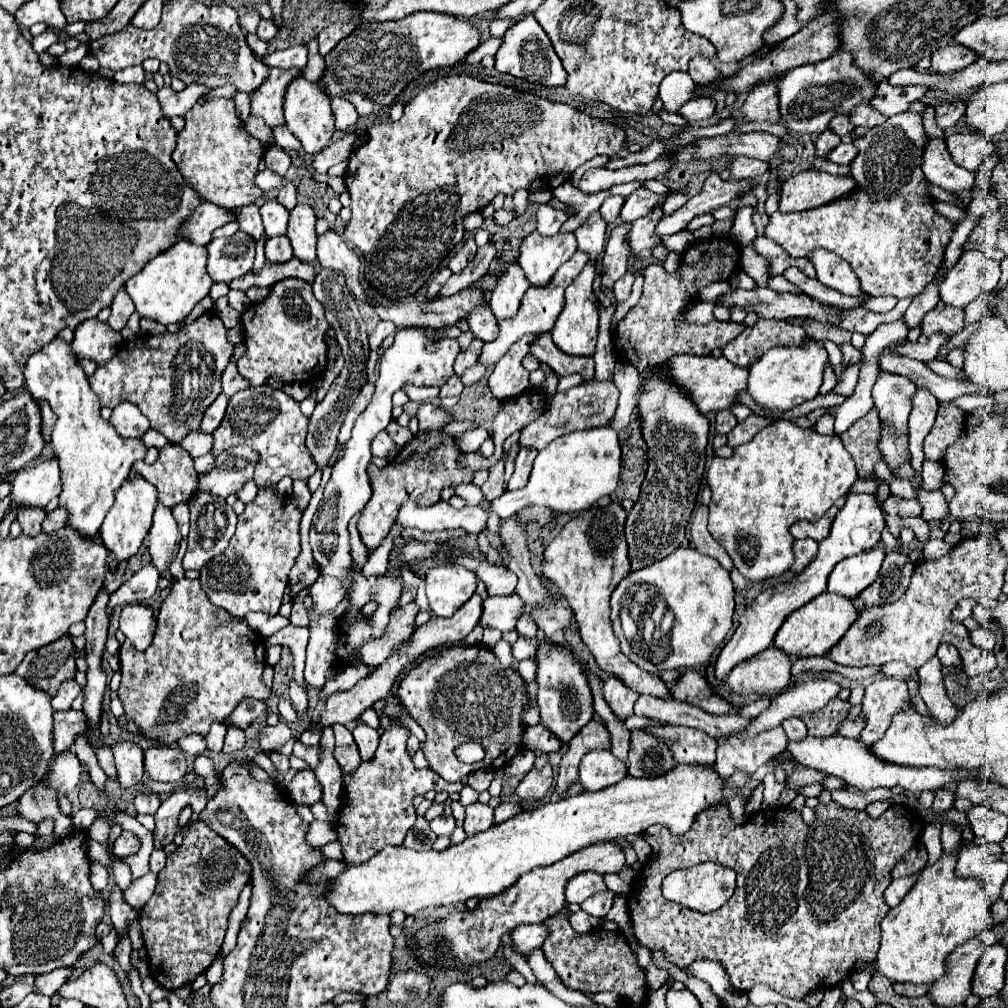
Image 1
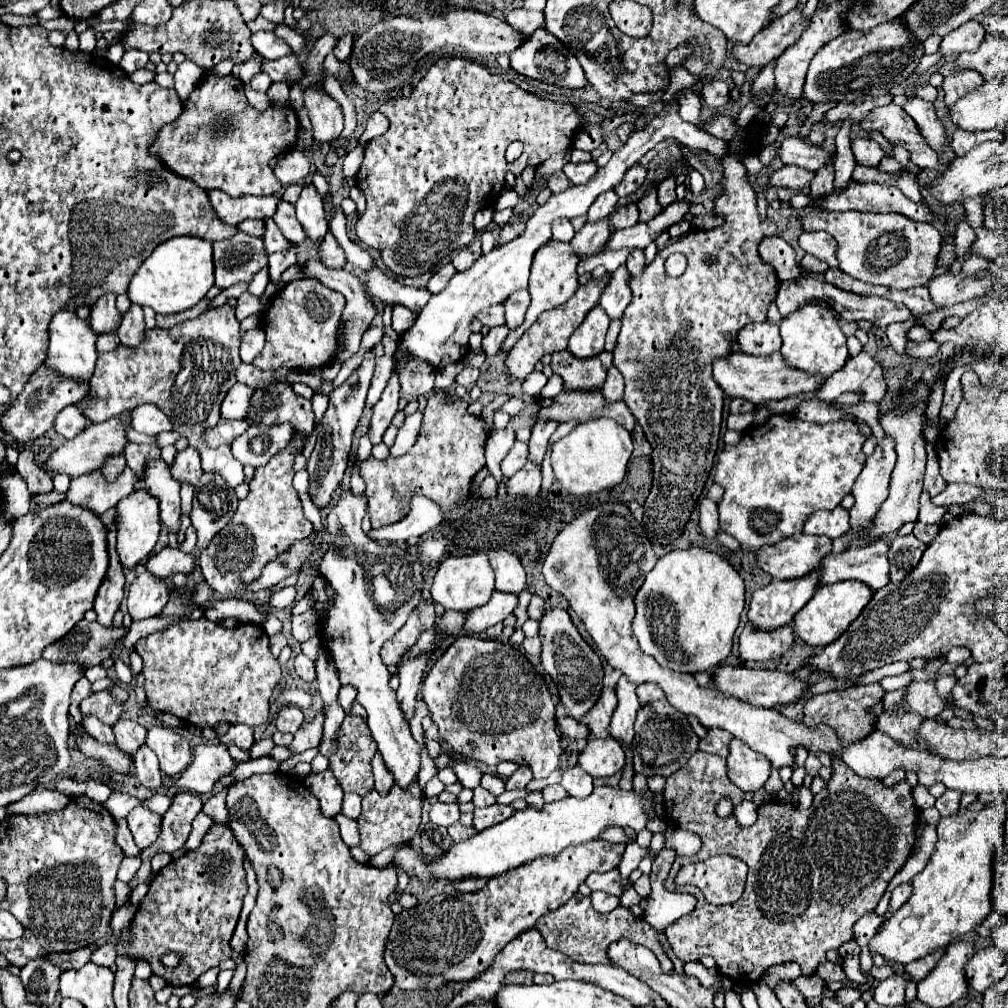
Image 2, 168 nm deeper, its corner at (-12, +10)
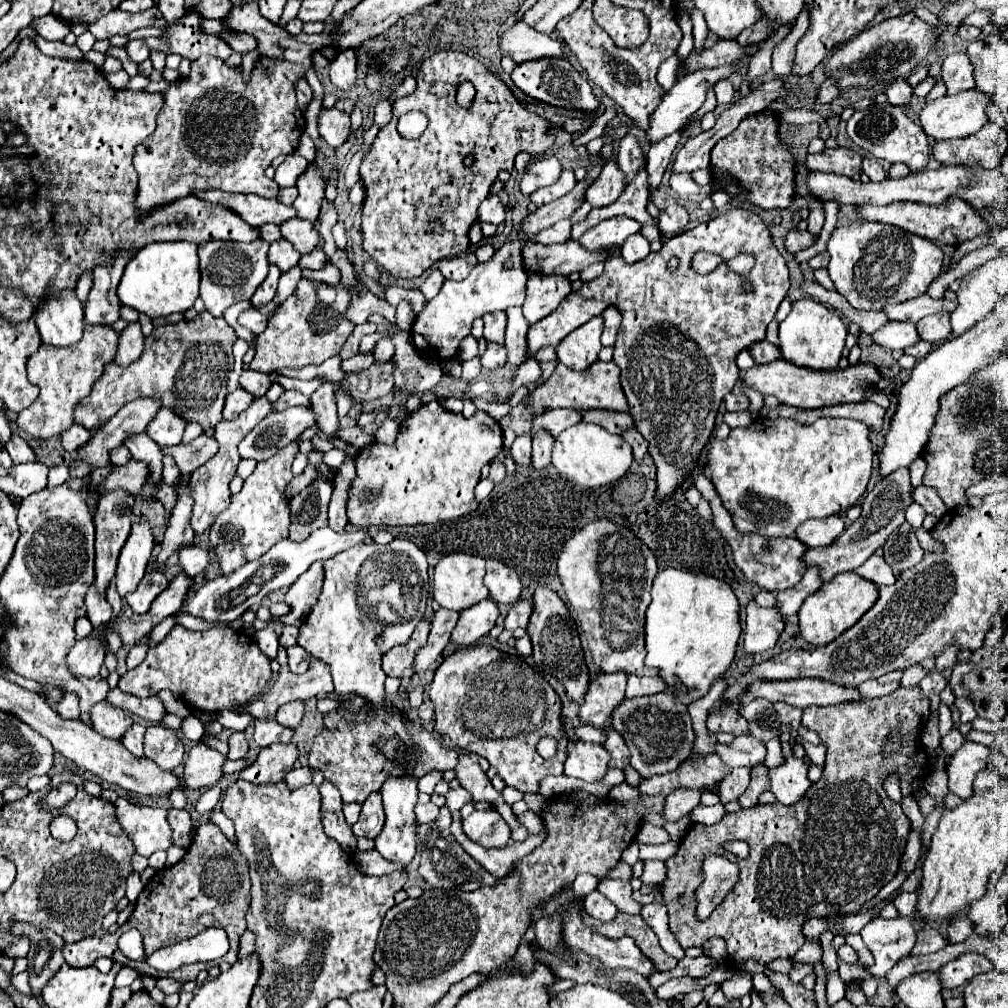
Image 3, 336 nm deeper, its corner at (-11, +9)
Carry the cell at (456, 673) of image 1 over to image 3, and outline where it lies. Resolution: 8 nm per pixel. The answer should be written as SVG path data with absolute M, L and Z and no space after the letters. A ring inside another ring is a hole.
M471 645L465 649L457 649L449 657L445 657L443 663L437 667L433 683L429 687L429 699L435 705L435 731L441 737L449 739L453 747L457 745L463 751L485 757L505 779L507 785L523 793L537 793L539 781L545 775L563 773L563 759L567 757L565 755L567 735L561 729L559 719L561 699L553 691L553 687L537 671L533 671L521 657L507 655L491 645ZM541 737L557 739L557 753L551 759L543 759L537 753L537 743L541 741Z

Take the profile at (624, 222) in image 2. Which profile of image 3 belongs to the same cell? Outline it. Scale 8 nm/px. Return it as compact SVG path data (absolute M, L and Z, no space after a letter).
M623 215L611 217L599 225L595 225L593 229L589 229L579 243L585 245L589 251L599 251L605 247L613 247L613 245L623 245L623 241L635 233L641 231L641 223L635 219L627 219Z

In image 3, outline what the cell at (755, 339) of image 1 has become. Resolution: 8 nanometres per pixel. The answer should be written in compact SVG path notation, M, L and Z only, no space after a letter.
M759 341L759 343L753 343L749 349L751 357L755 359L757 365L761 363L769 363L769 361L775 361L779 357L779 347L769 343L769 341Z

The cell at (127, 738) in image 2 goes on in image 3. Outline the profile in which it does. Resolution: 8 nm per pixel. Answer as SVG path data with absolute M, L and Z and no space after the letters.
M105 701L97 703L91 709L91 721L97 733L105 735L107 739L115 739L115 741L121 741L123 731L127 731L127 727L131 727L133 723L133 719L123 709L113 709Z

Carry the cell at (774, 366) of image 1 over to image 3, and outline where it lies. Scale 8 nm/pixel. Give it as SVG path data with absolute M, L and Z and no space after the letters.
M811 297L795 301L787 319L779 323L781 357L809 369L837 369L841 351L845 347L845 337L847 329L841 317L833 309Z

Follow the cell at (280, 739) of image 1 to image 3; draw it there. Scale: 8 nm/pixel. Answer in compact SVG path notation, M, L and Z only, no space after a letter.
M301 701L285 703L285 705L279 707L279 711L275 713L277 723L281 723L283 727L289 727L289 729L297 729L299 723L301 723L301 717L303 717L303 703L301 703Z

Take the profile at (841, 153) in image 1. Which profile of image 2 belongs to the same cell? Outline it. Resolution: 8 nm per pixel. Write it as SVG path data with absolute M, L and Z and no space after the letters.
M866 138L852 140L852 152L856 156L856 162L864 166L878 166L880 160L884 158L880 146L874 140L866 140Z

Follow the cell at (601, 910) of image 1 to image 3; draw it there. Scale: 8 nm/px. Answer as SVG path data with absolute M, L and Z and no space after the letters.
M593 891L585 897L585 909L591 917L595 917L599 921L611 921L617 913L617 907L599 891Z

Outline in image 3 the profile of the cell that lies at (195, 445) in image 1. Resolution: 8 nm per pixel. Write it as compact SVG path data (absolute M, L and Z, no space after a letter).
M259 397L259 399L255 399L255 403L253 403L249 409L245 409L237 419L233 419L233 421L225 421L225 419L223 419L223 421L217 423L213 437L215 437L217 443L219 443L219 451L217 451L217 455L211 457L205 465L201 465L197 471L193 471L193 473L191 473L191 481L189 481L191 497L193 497L193 503L195 503L195 505L193 505L193 515L191 515L191 527L193 527L193 531L195 531L197 535L205 533L205 531L211 527L211 523L215 523L217 515L219 515L223 509L229 507L229 503L231 503L229 483L231 483L231 479L235 477L237 465L239 465L239 461L241 461L239 451L237 451L237 445L239 445L239 441L241 441L269 411L271 411L271 401L269 401L267 397Z

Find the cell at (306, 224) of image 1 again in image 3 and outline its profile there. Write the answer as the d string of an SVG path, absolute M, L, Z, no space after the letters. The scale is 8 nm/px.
M315 163L309 165L309 169L297 179L297 189L299 197L293 203L293 207L297 209L297 217L317 223L321 201L325 197L325 177Z

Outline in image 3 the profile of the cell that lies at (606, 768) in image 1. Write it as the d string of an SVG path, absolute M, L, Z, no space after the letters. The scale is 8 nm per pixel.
M575 741L565 761L565 775L583 779L587 783L597 783L605 777L609 759L611 757L603 749L603 745Z

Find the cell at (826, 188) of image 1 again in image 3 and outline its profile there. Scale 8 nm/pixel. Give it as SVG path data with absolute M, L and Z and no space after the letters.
M959 197L949 199L941 205L923 205L923 203L889 203L889 205L857 205L855 207L861 219L869 219L869 221L879 221L879 223L889 223L889 225L897 225L905 231L911 231L919 237L927 237L935 243L943 243L943 245L961 245L963 241L981 235L989 229L989 225L985 223L985 219L981 219L977 215L975 209L971 209L971 205Z

